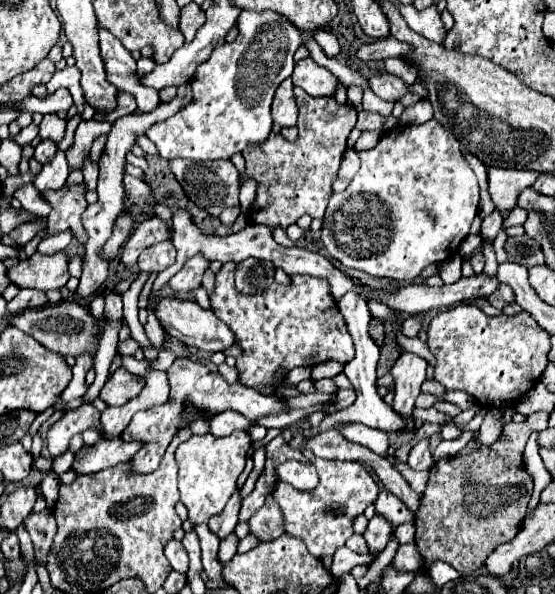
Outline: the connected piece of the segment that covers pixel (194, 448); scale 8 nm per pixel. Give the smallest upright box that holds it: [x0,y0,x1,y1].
[176,431,252,523]

